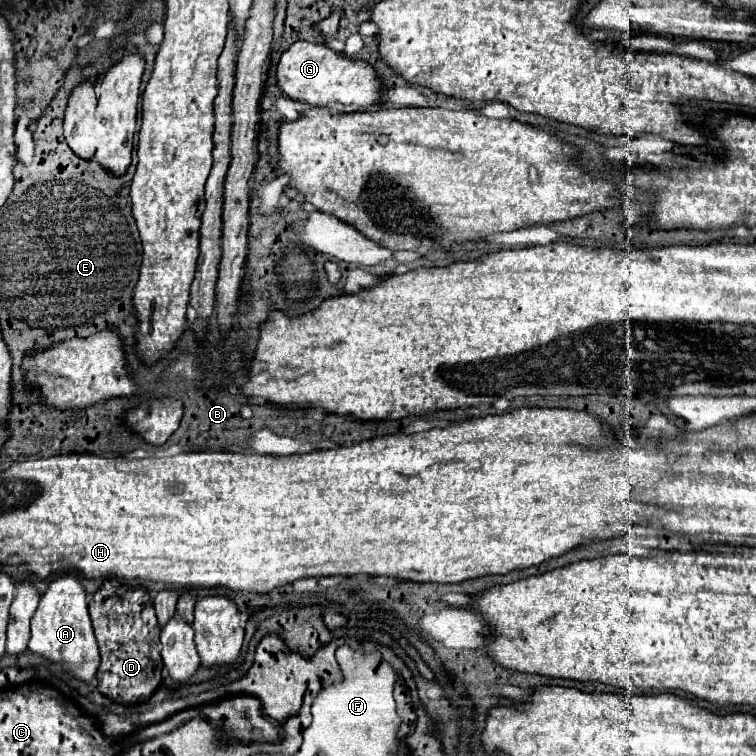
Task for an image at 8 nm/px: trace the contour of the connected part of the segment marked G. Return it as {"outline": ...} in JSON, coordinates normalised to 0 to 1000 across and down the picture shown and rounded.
{"outline":[[[407,54],[386,57],[368,81],[368,115],[386,131],[413,142],[431,142],[450,149],[474,144],[489,144],[500,136],[500,120],[505,120],[495,91],[484,81],[466,81],[450,70]]]}

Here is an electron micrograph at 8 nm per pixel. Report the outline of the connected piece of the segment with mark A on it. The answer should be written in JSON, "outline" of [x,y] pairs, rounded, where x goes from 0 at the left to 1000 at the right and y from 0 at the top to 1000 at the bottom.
{"outline":[[[98,758],[82,761],[66,771],[42,816],[42,843],[37,858],[63,874],[77,874],[79,882],[95,890],[108,903],[124,903],[132,882],[130,851],[116,816],[116,798],[111,776]]]}

